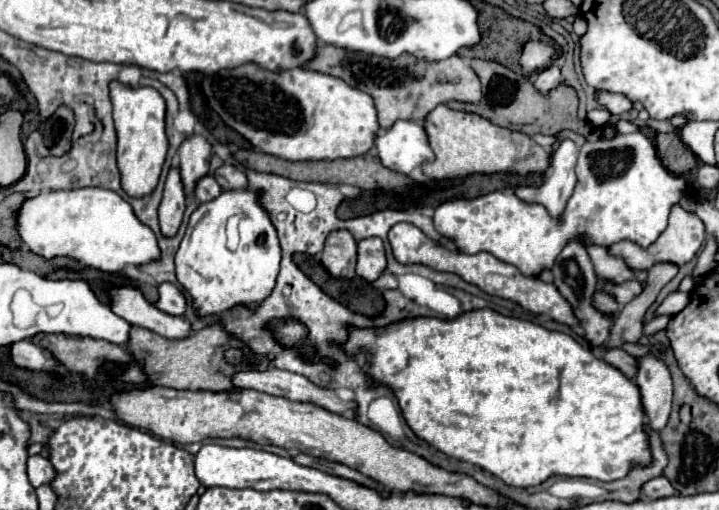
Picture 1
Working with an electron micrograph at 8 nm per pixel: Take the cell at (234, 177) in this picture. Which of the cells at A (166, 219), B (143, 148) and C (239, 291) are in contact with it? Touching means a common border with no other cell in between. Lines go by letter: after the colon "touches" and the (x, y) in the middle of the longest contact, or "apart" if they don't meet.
A: apart
B: apart
C: touches (234, 189)

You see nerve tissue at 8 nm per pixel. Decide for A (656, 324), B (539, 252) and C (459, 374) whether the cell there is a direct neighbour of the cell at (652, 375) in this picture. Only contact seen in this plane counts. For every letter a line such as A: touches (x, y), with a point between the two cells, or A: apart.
A: apart
B: apart
C: touches (641, 400)

